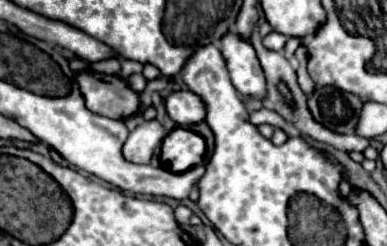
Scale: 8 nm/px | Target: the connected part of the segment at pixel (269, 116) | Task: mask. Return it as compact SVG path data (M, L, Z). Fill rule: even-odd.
M261 108L253 112L249 116L249 120L252 124L259 126L261 124L268 123L274 127L280 127L286 134L288 134L289 124L286 120L275 111Z

